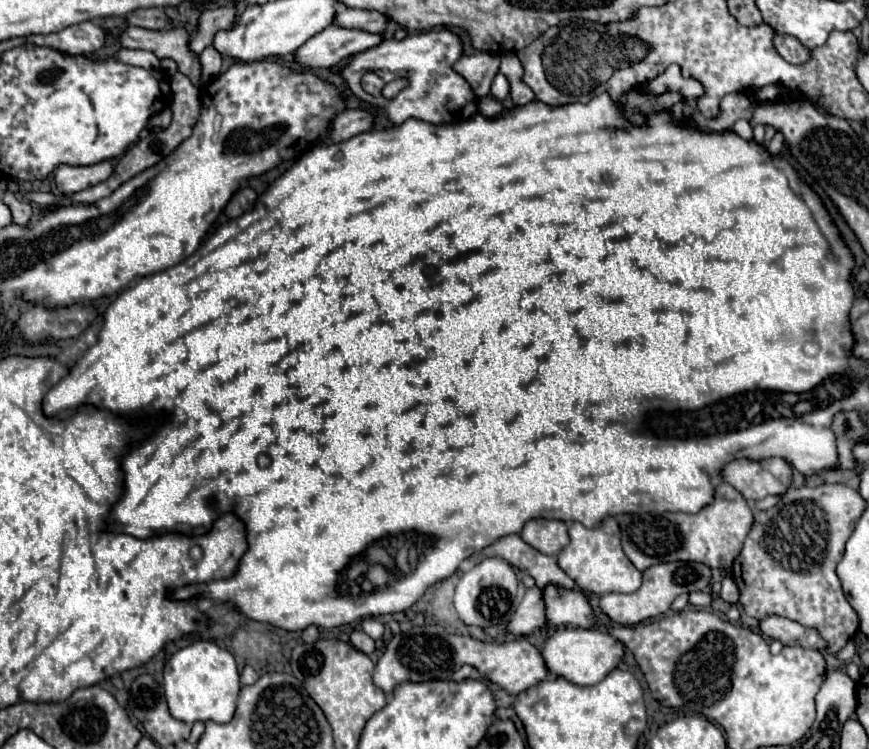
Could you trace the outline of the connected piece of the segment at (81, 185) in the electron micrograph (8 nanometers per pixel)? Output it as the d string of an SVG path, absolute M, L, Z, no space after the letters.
M108 160L92 164L92 166L58 166L54 172L54 182L60 192L74 194L80 190L86 190L88 186L96 186L110 178L112 164Z

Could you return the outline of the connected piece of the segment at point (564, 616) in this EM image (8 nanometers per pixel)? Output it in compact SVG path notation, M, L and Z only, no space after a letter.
M546 586L544 602L550 626L588 628L590 622L596 624L596 620L590 616L588 598L582 592L566 590L560 586Z

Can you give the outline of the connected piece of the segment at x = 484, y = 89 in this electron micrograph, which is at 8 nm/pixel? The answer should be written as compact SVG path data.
M478 52L472 56L462 56L454 70L458 70L468 84L472 86L474 94L484 98L490 94L490 84L494 80L494 76L498 74L498 66L500 66L500 56L498 54L488 54L488 52Z

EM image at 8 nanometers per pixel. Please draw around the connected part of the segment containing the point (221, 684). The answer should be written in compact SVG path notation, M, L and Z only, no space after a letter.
M206 640L194 642L178 650L164 668L164 692L170 706L170 714L182 722L230 722L240 692L240 676L234 656L228 650Z

